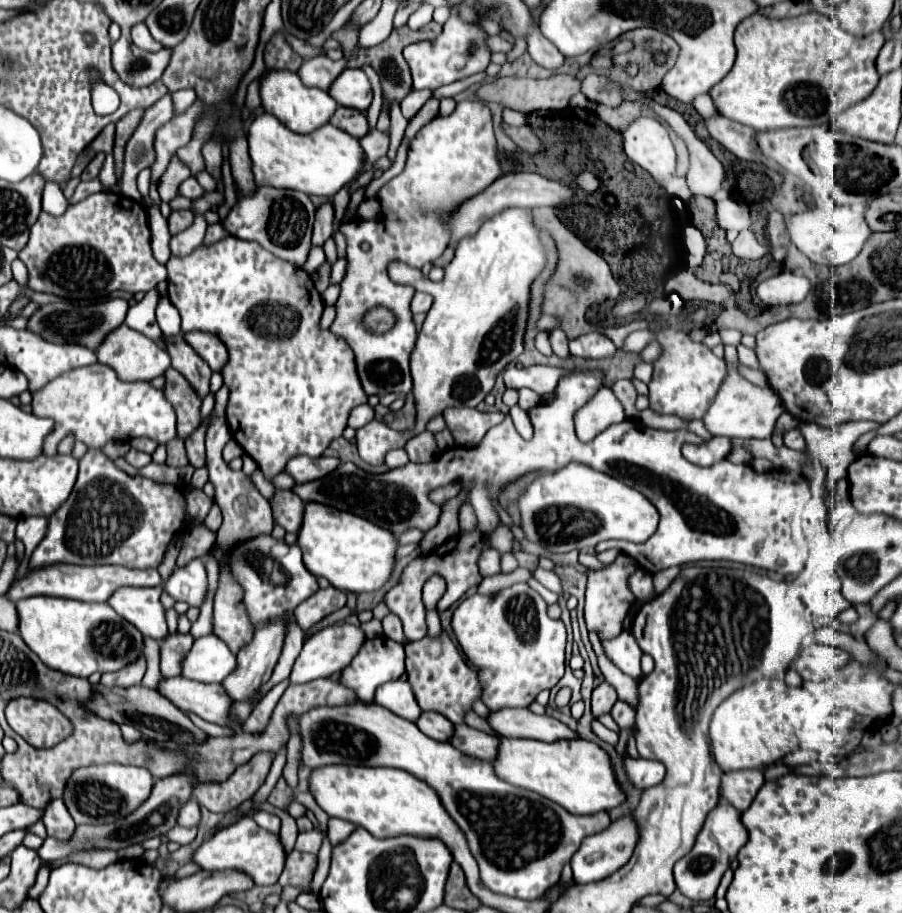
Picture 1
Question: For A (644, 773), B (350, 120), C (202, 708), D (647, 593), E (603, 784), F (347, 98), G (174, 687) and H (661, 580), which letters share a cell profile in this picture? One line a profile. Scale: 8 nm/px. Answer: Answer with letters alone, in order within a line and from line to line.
A
B
C G
D
E
F
H

